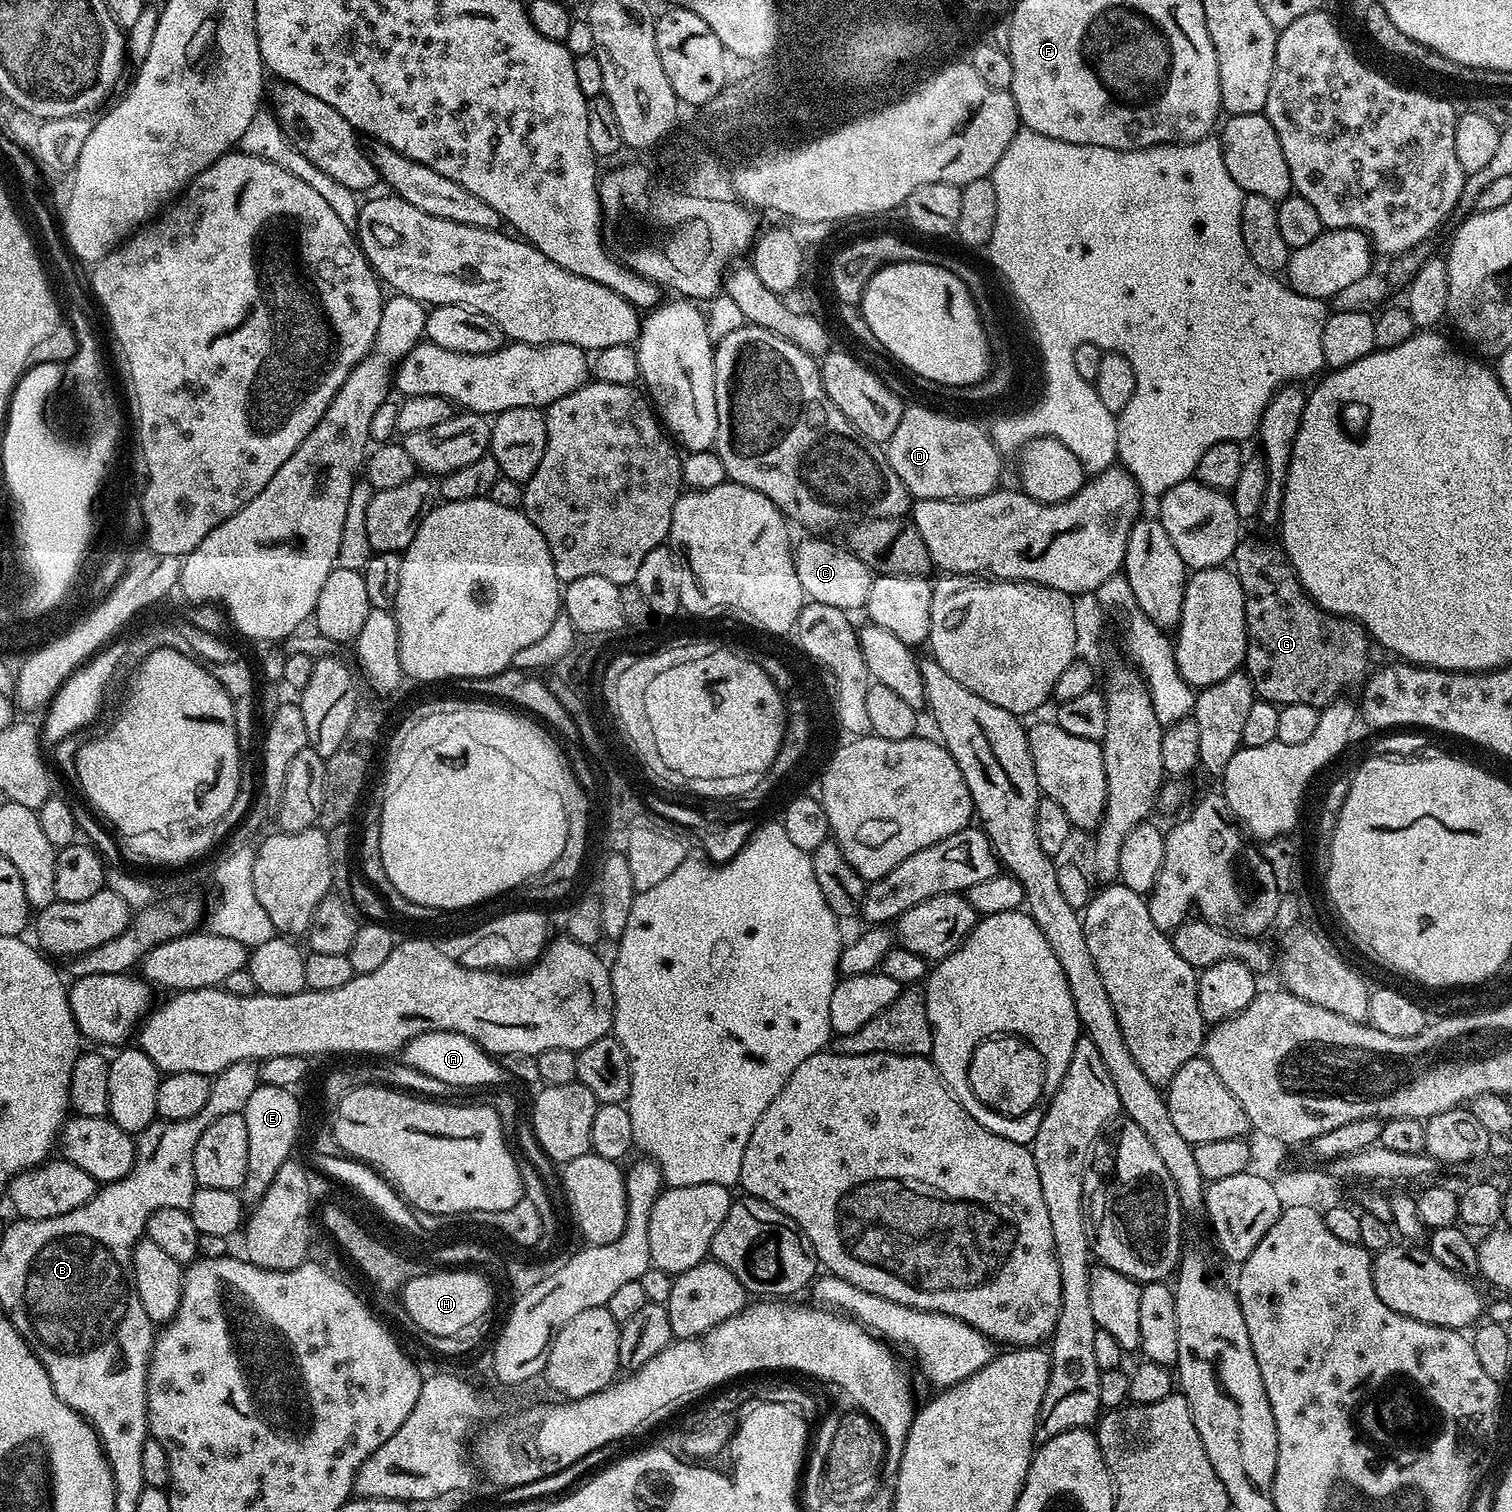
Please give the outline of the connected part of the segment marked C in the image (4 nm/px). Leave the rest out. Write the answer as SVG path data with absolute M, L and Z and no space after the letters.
M812 534L795 545L792 553L794 570L798 574L798 582L802 582L802 590L805 597L811 603L821 604L822 606L838 606L843 612L851 613L852 608L863 609L867 596L870 595L870 586L872 585L873 571L862 563L853 552L843 543L835 544L832 538L821 538L819 535Z

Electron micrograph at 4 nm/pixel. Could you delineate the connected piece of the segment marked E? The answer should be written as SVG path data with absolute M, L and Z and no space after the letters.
M261 1084L254 1090L254 1094L250 1094L250 1102L246 1102L242 1113L246 1122L246 1142L248 1143L246 1146L246 1174L242 1186L238 1190L245 1205L256 1205L262 1198L262 1194L266 1194L266 1190L270 1190L270 1182L274 1182L274 1174L278 1174L278 1166L285 1164L293 1155L292 1147L297 1147L298 1137L301 1135L302 1112L300 1112L299 1102L296 1101L296 1094L295 1091L286 1088Z

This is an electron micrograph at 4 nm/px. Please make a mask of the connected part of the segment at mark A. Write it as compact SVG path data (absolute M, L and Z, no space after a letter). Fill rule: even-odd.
M434 1031L419 1035L402 1049L402 1061L428 1077L437 1078L446 1085L454 1085L458 1090L494 1088L503 1084L506 1073L499 1061L477 1046L472 1040L457 1032Z

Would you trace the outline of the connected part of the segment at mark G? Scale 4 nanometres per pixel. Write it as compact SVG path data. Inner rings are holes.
M1244 538L1232 555L1231 563L1240 580L1246 606L1248 645L1242 668L1252 681L1253 690L1259 699L1268 700L1277 706L1305 704L1319 710L1337 699L1347 684L1359 685L1365 679L1369 671L1370 637L1357 620L1346 620L1342 616L1331 616L1322 611L1304 592L1283 547L1273 544L1259 544L1256 540Z

